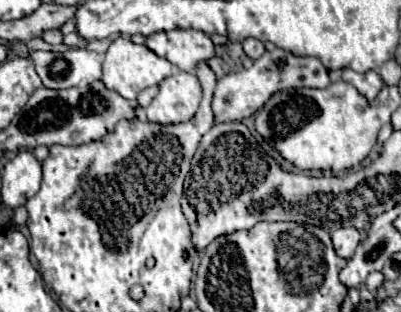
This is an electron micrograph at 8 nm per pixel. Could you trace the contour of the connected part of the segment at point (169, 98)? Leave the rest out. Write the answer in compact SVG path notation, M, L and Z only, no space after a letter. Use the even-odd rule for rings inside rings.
M173 73L159 83L159 91L149 103L147 119L161 125L189 121L201 101L201 85L193 73Z

